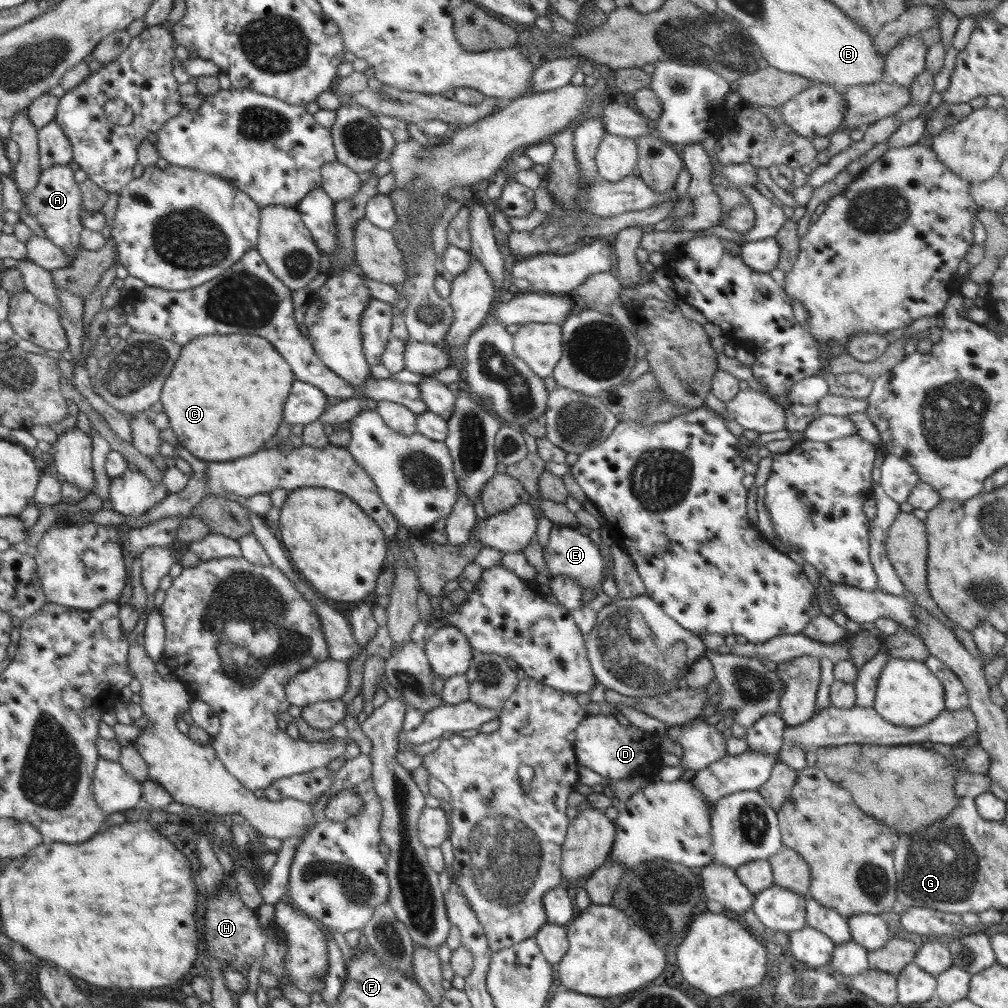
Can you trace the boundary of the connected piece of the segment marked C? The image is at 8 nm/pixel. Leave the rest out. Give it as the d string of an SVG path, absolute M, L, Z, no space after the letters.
M208 334L204 337L196 337L189 340L181 348L180 358L175 362L172 372L164 381L164 388L161 390L162 398L159 398L164 404L164 414L170 418L170 426L176 433L176 438L182 448L190 451L196 458L203 461L224 462L242 458L252 454L257 449L262 449L266 444L272 443L276 430L283 422L282 408L284 402L290 394L292 384L295 382L295 375L292 374L290 365L284 360L284 357L266 340L258 335L252 334Z

